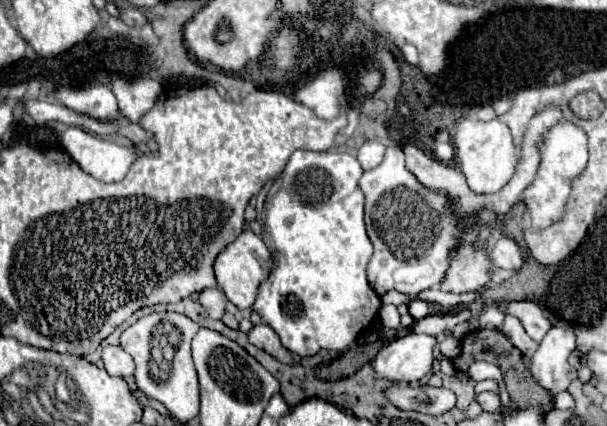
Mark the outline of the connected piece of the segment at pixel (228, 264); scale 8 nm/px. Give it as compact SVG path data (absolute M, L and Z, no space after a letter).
M248 228L234 242L230 242L214 260L214 276L216 276L218 288L222 288L226 298L238 310L252 308L254 298L256 298L256 288L268 276L270 268L272 268L272 262L270 262L270 252L268 252L266 244L262 242L260 236L256 236Z

